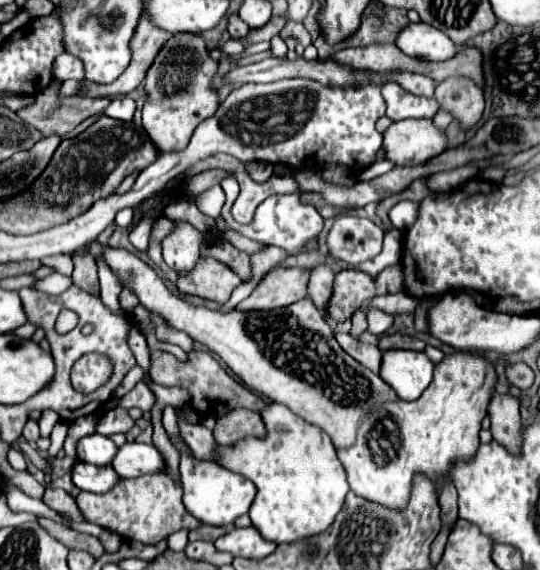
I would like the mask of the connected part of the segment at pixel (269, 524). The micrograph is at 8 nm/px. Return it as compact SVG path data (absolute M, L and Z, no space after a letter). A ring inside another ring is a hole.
M267 403L261 409L261 417L267 429L265 439L245 437L231 447L217 445L213 461L255 483L257 495L251 503L249 517L263 539L289 543L291 539L325 531L341 511L349 491L347 475L329 435L279 403Z

